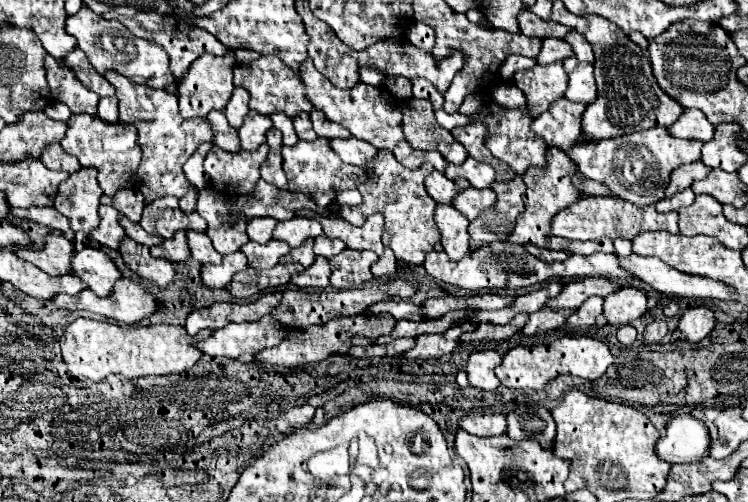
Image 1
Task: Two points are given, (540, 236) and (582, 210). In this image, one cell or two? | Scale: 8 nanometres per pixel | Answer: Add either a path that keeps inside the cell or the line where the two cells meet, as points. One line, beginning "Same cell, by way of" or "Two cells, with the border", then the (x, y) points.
Two cells, with the border (583, 195), (577, 202), (564, 208), (552, 218), (552, 234), (580, 241), (597, 240), (602, 237), (611, 238), (613, 241)

